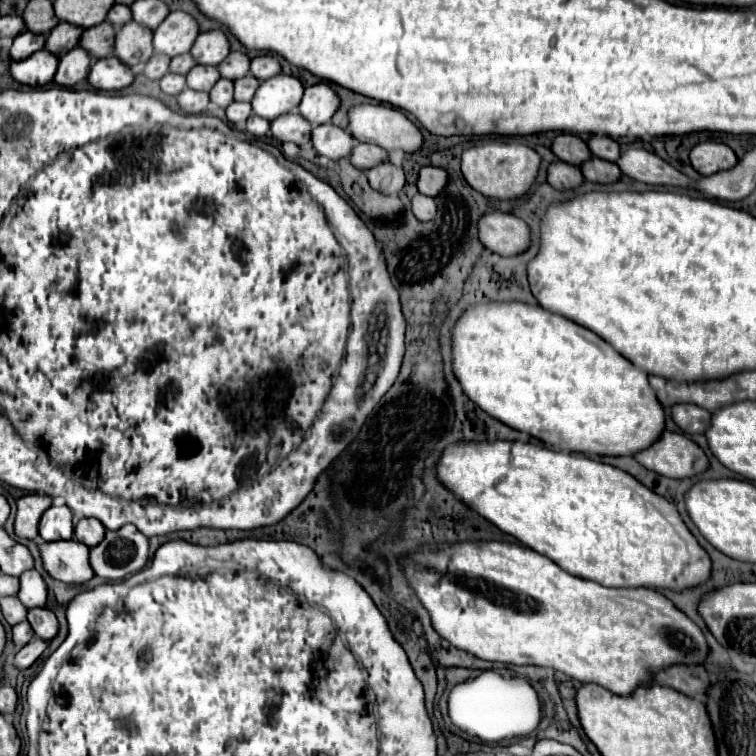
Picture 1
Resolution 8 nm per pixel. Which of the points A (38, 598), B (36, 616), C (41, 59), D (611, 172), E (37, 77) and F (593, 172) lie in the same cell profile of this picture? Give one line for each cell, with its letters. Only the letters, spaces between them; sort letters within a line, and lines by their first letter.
A
B
C E
D F

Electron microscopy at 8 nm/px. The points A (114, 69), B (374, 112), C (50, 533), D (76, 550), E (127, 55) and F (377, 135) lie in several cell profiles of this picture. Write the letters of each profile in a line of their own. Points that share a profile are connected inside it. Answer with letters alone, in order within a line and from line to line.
A
B F
C
D
E

